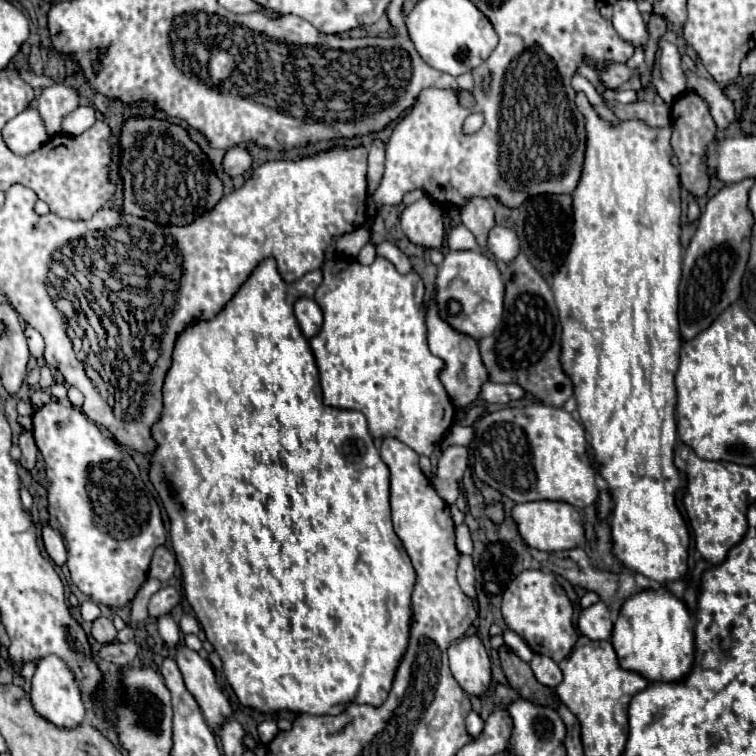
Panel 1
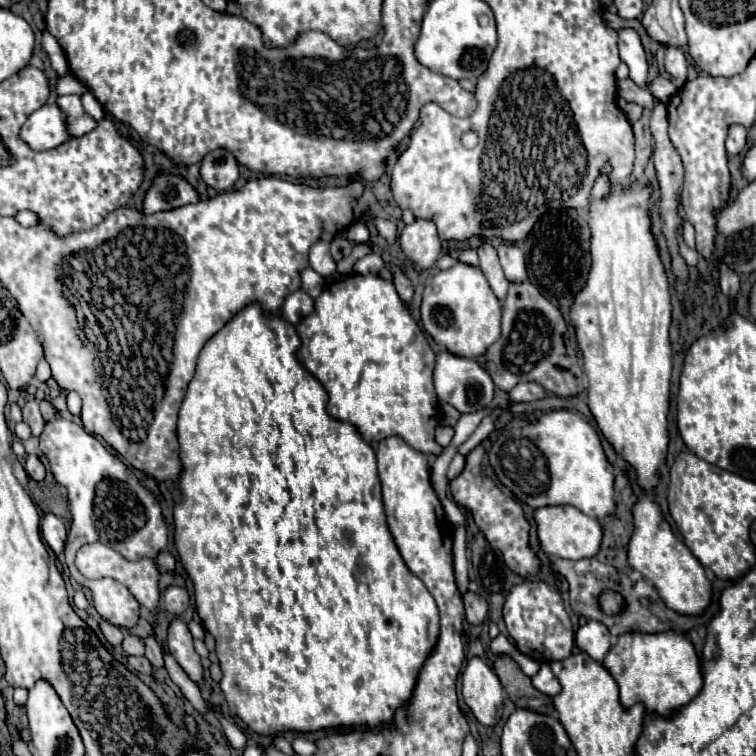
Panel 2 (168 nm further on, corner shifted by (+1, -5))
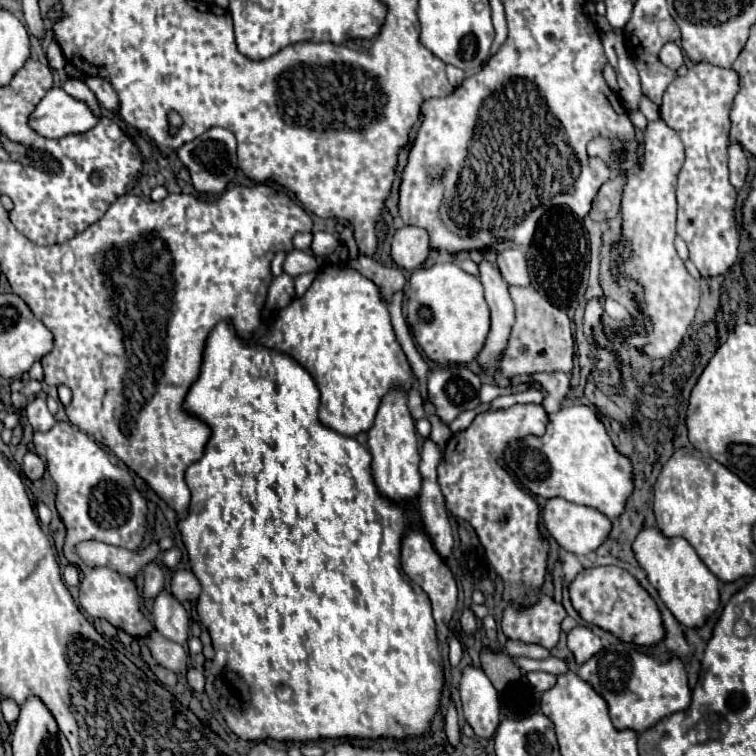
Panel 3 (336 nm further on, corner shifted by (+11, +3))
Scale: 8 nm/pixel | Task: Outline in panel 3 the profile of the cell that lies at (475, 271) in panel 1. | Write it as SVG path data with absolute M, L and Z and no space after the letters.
M452 262L418 268L410 278L408 324L424 354L440 364L466 364L480 354L490 330L490 310L480 280Z

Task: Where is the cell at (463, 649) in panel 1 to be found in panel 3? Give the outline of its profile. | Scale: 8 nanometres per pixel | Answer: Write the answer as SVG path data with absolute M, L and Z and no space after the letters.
M466 666L460 678L462 710L476 736L492 738L500 722L500 702L496 688L482 668Z

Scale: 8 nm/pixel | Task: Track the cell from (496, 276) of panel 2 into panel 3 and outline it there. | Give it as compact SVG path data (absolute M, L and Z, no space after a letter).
M486 258L478 264L478 270L480 270L478 278L484 286L486 302L492 314L492 326L490 326L488 340L478 356L478 362L484 368L488 368L488 366L498 366L500 354L508 342L510 328L514 324L514 306L508 294L508 284L500 276L500 270L492 266Z

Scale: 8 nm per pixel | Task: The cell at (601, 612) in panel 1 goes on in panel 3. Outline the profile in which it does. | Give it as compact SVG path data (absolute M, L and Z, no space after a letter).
M576 626L568 632L568 648L576 664L584 664L602 648L602 640L588 626Z

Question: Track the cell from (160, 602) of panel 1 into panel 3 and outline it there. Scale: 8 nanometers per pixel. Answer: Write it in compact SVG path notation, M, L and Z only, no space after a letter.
M178 570L172 576L170 592L180 602L186 602L186 600L194 602L198 598L198 594L200 594L200 582L196 580L196 576L190 570Z

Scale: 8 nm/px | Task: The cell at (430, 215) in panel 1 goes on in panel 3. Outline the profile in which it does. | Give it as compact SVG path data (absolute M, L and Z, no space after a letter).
M402 226L396 230L394 238L394 262L404 270L416 270L424 264L430 252L428 232L418 226Z

